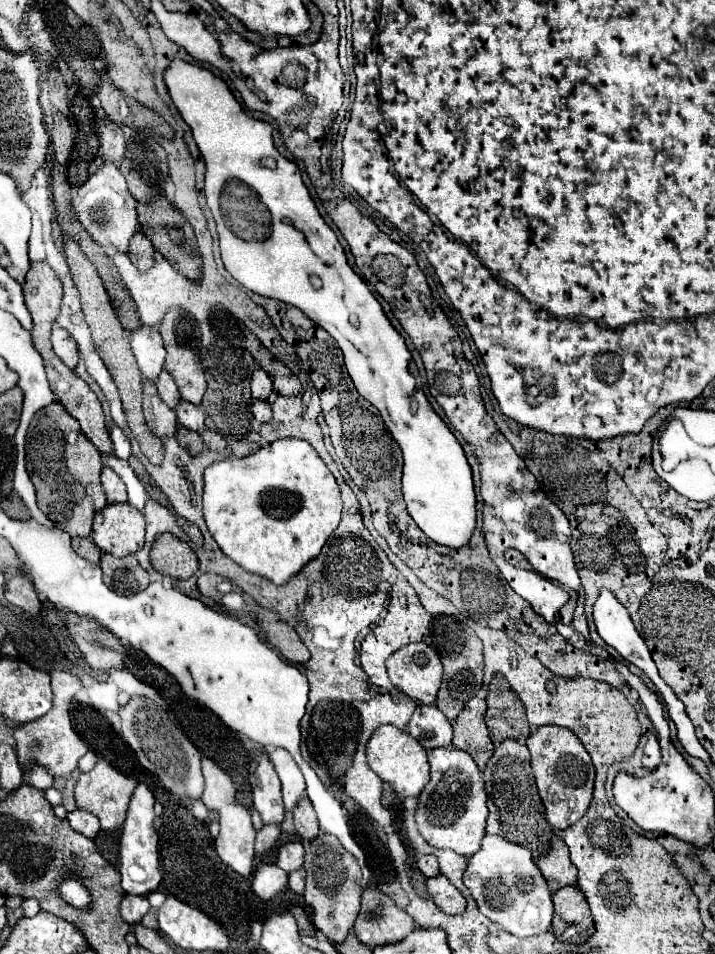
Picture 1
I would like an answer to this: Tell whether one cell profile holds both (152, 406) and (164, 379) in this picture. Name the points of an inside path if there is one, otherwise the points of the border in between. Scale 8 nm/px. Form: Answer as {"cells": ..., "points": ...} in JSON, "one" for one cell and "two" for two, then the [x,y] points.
{"cells":"two","points":[[155,383],[155,386],[158,390],[159,398],[163,400],[163,402],[167,404],[169,408],[172,408],[175,411]]}

